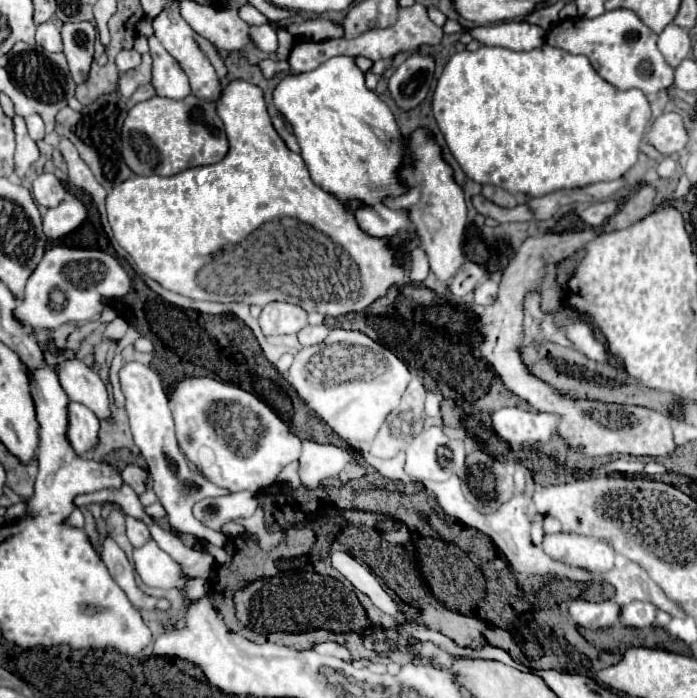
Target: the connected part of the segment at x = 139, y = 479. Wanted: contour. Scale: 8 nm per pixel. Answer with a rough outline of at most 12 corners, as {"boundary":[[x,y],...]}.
{"boundary":[[127,465],[121,477],[139,495],[147,489],[149,473]]}

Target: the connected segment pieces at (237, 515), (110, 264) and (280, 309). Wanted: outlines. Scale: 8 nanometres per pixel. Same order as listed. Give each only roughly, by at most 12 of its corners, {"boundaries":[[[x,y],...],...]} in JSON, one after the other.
{"boundaries":[[[253,493],[201,499],[193,515],[215,531],[223,523],[251,517]],[[55,245],[15,317],[55,329],[89,321],[131,279],[99,249]],[[269,303],[259,315],[265,335],[299,333],[299,305]]]}

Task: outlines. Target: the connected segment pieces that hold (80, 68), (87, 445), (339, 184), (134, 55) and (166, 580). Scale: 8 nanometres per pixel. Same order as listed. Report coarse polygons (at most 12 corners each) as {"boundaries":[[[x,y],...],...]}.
{"boundaries":[[[91,23],[61,29],[75,83],[85,83],[97,37]],[[71,401],[67,439],[77,453],[97,443],[99,419]],[[355,57],[289,73],[273,103],[311,179],[365,233],[413,229],[385,197],[407,163]],[[119,51],[115,57],[119,73],[141,63],[137,51]],[[149,539],[133,547],[145,587],[183,587],[181,567]]]}

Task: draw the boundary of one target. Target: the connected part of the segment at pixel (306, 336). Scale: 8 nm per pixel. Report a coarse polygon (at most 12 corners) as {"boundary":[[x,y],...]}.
{"boundary":[[307,325],[299,333],[301,345],[323,343],[327,325]]}

